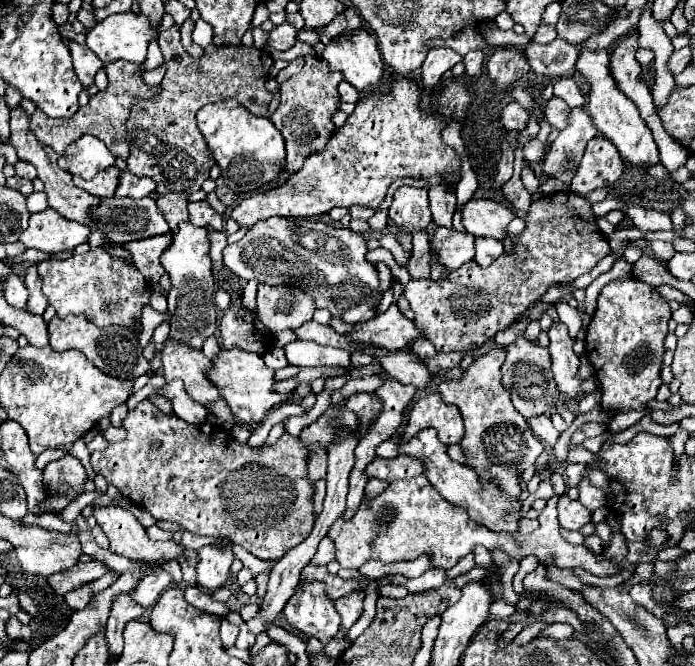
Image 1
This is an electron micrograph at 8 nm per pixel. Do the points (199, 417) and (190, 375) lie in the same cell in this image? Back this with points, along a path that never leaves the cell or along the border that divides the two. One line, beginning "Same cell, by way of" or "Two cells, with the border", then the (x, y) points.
Two cells, with the border (167, 382), (181, 380), (184, 383), (187, 395), (207, 407)

